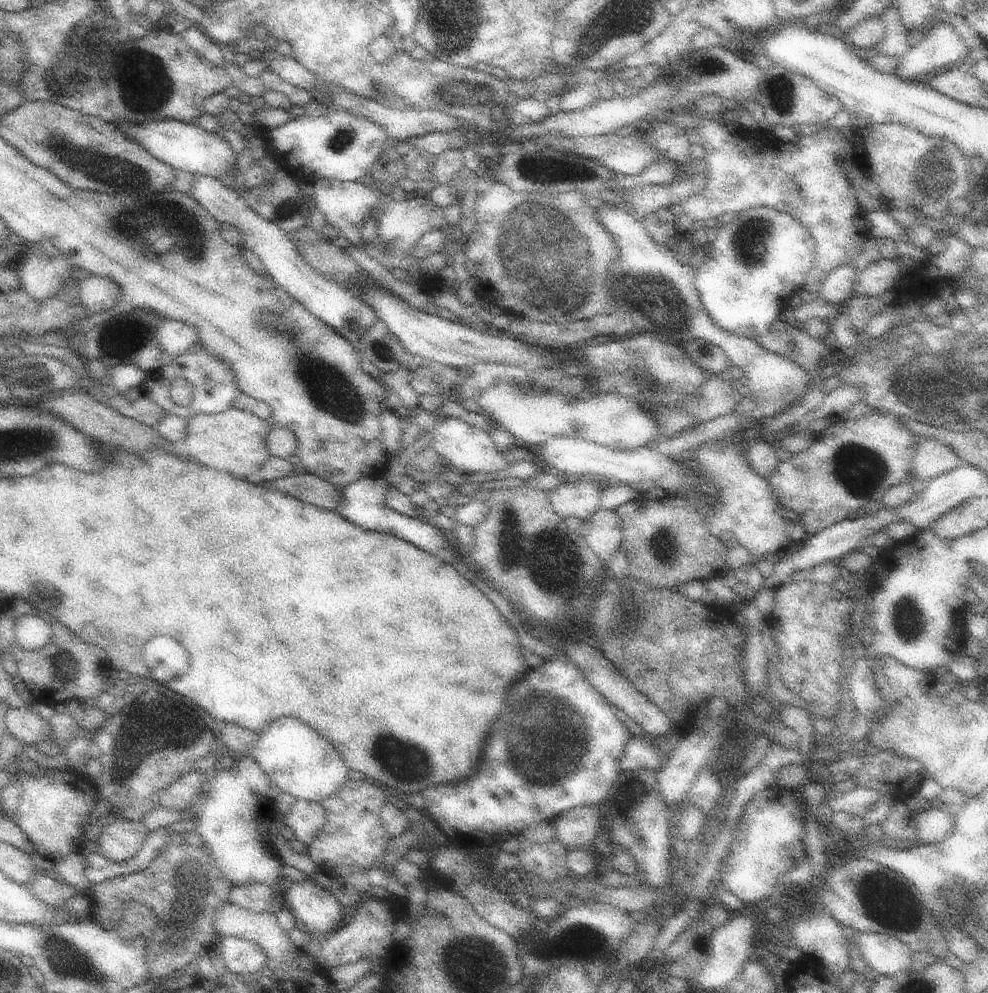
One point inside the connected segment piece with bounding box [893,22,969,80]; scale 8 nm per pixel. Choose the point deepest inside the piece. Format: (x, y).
(942, 48)

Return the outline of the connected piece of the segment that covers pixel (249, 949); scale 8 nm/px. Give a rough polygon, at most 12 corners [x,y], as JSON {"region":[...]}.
{"region":[[223,938],[219,966],[255,976],[267,966],[265,950],[243,938]]}

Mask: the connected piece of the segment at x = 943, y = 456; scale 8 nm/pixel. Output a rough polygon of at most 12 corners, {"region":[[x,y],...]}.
{"region":[[919,440],[909,480],[931,480],[963,462],[951,446]]}

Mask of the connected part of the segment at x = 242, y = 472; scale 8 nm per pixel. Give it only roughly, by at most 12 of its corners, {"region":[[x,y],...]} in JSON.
{"region":[[235,406],[189,418],[195,462],[263,480],[267,424]]}

